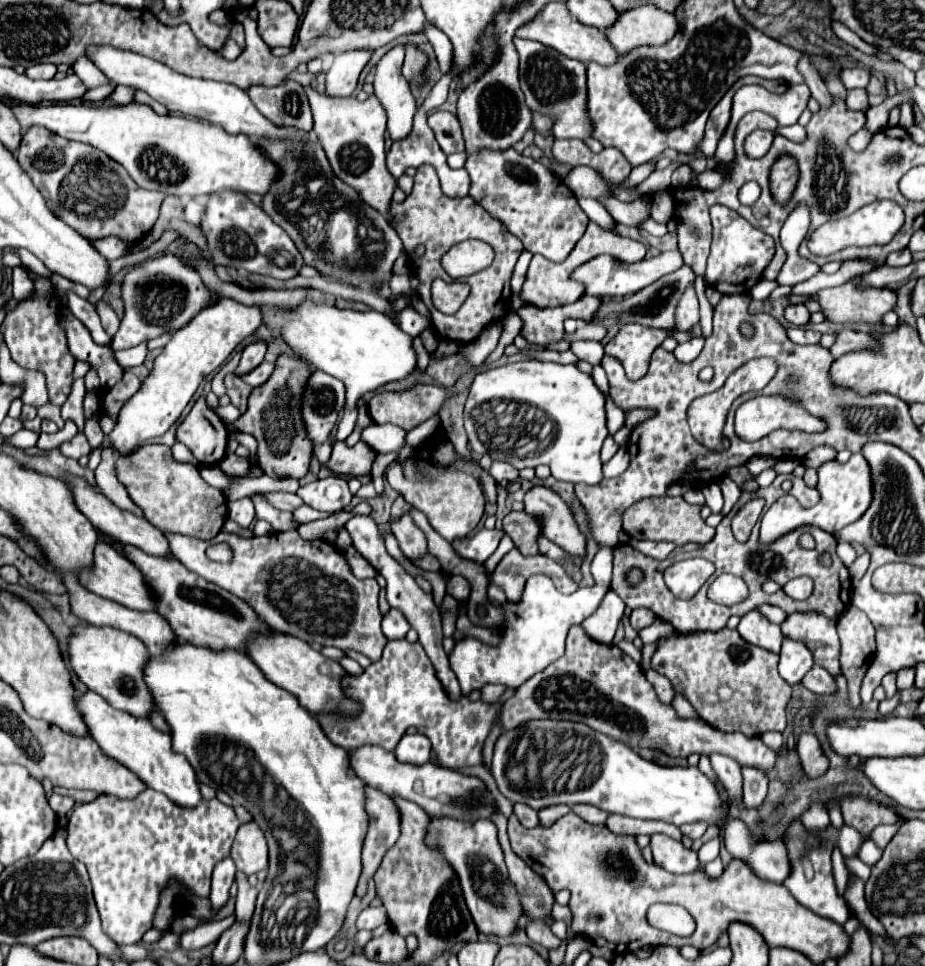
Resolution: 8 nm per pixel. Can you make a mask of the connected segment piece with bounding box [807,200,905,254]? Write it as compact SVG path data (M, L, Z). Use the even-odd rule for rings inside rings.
M879 200L873 204L863 206L861 210L857 210L855 214L841 218L841 220L833 220L827 222L823 226L819 226L811 236L809 236L809 250L813 254L831 254L837 250L843 250L847 246L871 246L871 244L887 244L897 230L903 226L903 210L901 206L897 206L897 202L891 200Z

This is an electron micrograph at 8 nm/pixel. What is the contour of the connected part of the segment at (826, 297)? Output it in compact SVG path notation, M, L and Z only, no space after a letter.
M849 280L843 286L827 288L817 294L827 320L837 324L849 322L871 322L881 324L881 316L893 310L897 294L893 290L865 288L859 290L855 280Z

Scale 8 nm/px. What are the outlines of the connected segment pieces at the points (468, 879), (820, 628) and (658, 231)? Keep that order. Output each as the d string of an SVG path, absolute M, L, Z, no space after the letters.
M449 816L431 818L429 834L425 836L425 844L441 850L441 856L461 882L465 904L471 912L471 918L479 932L493 934L493 936L509 936L515 926L517 918L523 916L517 892L507 876L507 866L503 862L503 852L497 842L497 828L491 820L477 820L477 822L461 822Z
M809 612L809 614L789 614L789 618L781 624L785 636L801 640L815 658L817 666L823 666L831 676L841 674L839 655L840 639L836 624L825 614Z
M651 217L643 221L638 228L654 236L664 236L668 233L666 225L657 223Z

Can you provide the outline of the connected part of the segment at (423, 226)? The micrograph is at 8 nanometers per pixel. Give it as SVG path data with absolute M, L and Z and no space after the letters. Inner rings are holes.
M419 166L417 168L413 192L407 196L407 200L403 204L391 202L389 214L391 214L391 218L387 218L387 220L391 222L391 226L395 228L399 238L403 240L405 252L411 260L411 270L413 270L413 274L417 274L417 280L419 280L417 294L425 302L425 306L429 308L433 328L441 338L469 344L479 336L479 332L489 322L501 320L509 312L509 280L511 280L513 268L515 268L515 264L523 252L523 244L519 238L509 234L509 230L505 230L501 220L489 216L487 210L469 196L467 198L445 196L441 192L439 178L437 178L437 172L433 170L433 166ZM469 238L487 242L493 248L495 258L493 258L491 266L487 266L485 270L471 274L471 276L465 276L465 278L459 278L459 282L467 282L471 286L471 292L469 292L467 300L463 302L463 306L459 308L459 312L447 316L447 314L441 314L439 310L435 310L435 306L431 304L431 292L429 292L431 282L437 276L451 282L447 272L443 272L439 260L453 244L459 244L459 242L469 240ZM417 246L425 246L423 256L415 254Z

